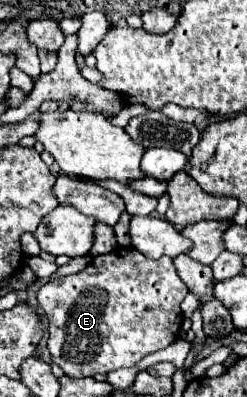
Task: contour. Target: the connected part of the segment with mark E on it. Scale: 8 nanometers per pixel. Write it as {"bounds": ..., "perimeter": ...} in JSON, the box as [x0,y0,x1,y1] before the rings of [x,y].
{"bounds":[37,247,189,377],"perimeter":[[[123,247],[107,255],[93,257],[83,271],[51,279],[37,293],[41,311],[49,317],[47,345],[53,363],[57,363],[69,377],[91,377],[95,373],[107,375],[109,371],[135,365],[145,355],[165,349],[179,339],[179,329],[183,321],[181,301],[187,293],[189,289],[177,275],[177,269],[169,257],[147,259],[139,251]]]}

